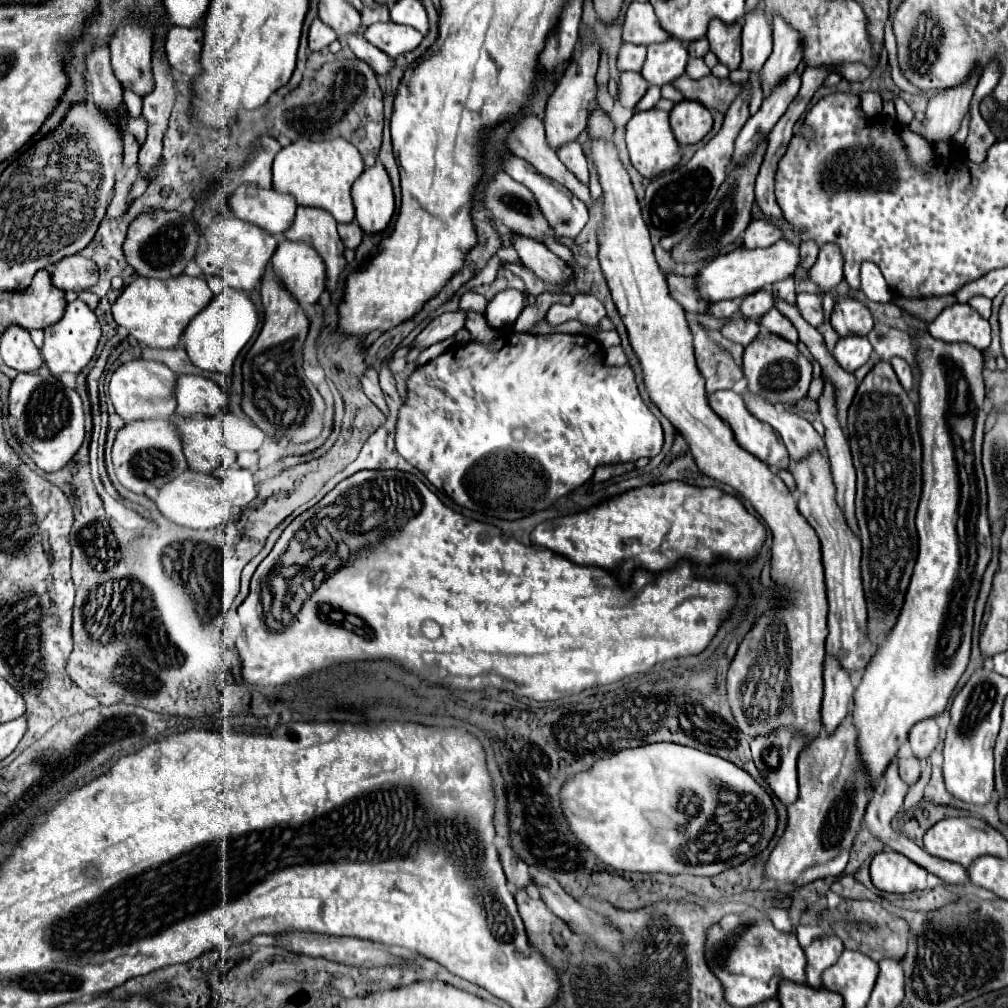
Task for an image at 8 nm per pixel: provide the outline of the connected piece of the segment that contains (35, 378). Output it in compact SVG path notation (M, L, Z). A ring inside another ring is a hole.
M18 375L8 395L8 425L38 469L48 473L60 471L84 441L82 399L52 375Z

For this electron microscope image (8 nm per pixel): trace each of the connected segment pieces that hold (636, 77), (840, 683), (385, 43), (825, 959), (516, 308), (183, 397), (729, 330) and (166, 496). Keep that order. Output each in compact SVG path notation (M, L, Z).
M620 73L620 81L618 81L618 101L622 107L634 109L636 103L642 99L642 95L646 93L648 83L644 83L644 77L640 73Z
M832 655L824 659L824 699L822 699L822 725L828 733L836 729L838 723L844 721L848 713L848 705L852 701L854 685L850 683L850 675L840 667L840 661Z
M392 21L388 23L374 23L366 29L364 37L378 47L380 51L384 51L386 55L392 55L394 59L398 55L404 55L412 49L416 49L422 41L422 35L408 25L396 25Z
M822 935L822 937L816 937L808 947L804 947L804 951L808 961L806 981L812 987L820 987L822 971L828 969L832 963L836 963L840 953L844 951L844 945L838 935Z
M506 289L506 291L498 293L484 311L488 327L502 329L502 327L512 325L524 307L524 299L526 297L516 289Z
M182 375L176 383L176 397L178 397L178 409L176 415L182 417L222 417L226 395L220 391L220 387L206 377L200 375Z
M736 319L736 321L730 321L728 325L724 325L722 329L722 335L734 343L740 343L740 345L748 345L756 339L758 335L758 327L754 321L744 321L744 319Z
M186 469L182 475L172 479L172 483L164 483L164 487L160 487L158 491L156 505L166 519L190 529L214 529L226 523L232 507L214 473L200 473L192 469Z

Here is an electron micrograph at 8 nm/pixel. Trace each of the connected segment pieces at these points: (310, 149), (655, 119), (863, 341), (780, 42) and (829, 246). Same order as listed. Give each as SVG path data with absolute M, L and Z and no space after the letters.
M298 139L296 143L284 147L272 165L272 189L278 193L288 193L296 199L300 207L318 207L328 211L336 223L352 223L354 207L350 197L352 183L362 175L364 161L356 147L344 139L330 141L306 141Z
M648 109L648 111L636 113L626 123L626 145L628 145L630 161L642 177L652 179L664 171L674 169L680 163L680 147L672 135L672 129L668 123L668 113L664 113L664 111Z
M856 335L840 337L832 351L838 365L850 373L862 367L870 359L870 353L872 353L872 345L868 337L856 337Z
M776 15L772 19L772 41L774 49L764 67L760 69L760 85L764 97L768 97L794 69L802 59L802 39Z
M826 243L820 247L818 259L810 269L810 279L822 287L824 291L824 311L826 311L826 319L830 319L832 307L834 307L834 299L828 295L830 289L834 289L840 281L842 281L842 267L844 267L844 259L842 253L838 249L836 243Z

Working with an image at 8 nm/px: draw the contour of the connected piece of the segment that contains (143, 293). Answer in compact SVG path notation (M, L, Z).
M178 275L168 281L136 277L118 295L116 303L112 305L112 317L120 327L128 329L138 343L146 347L172 349L180 343L180 337L192 317L198 315L212 301L212 297L214 293L202 277Z

